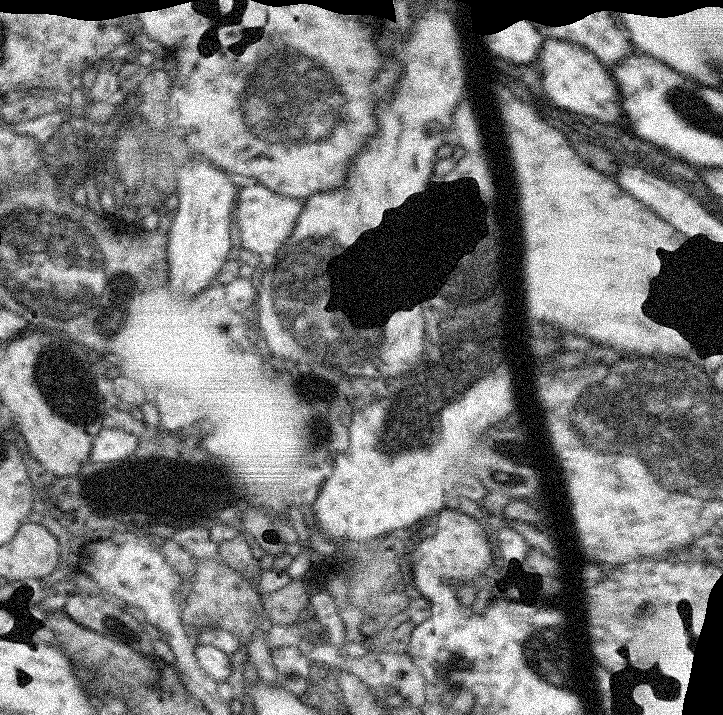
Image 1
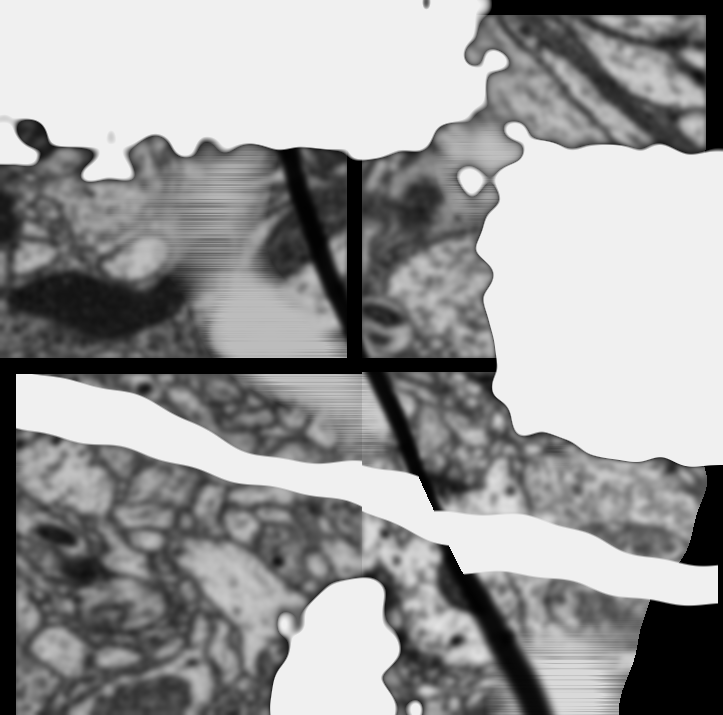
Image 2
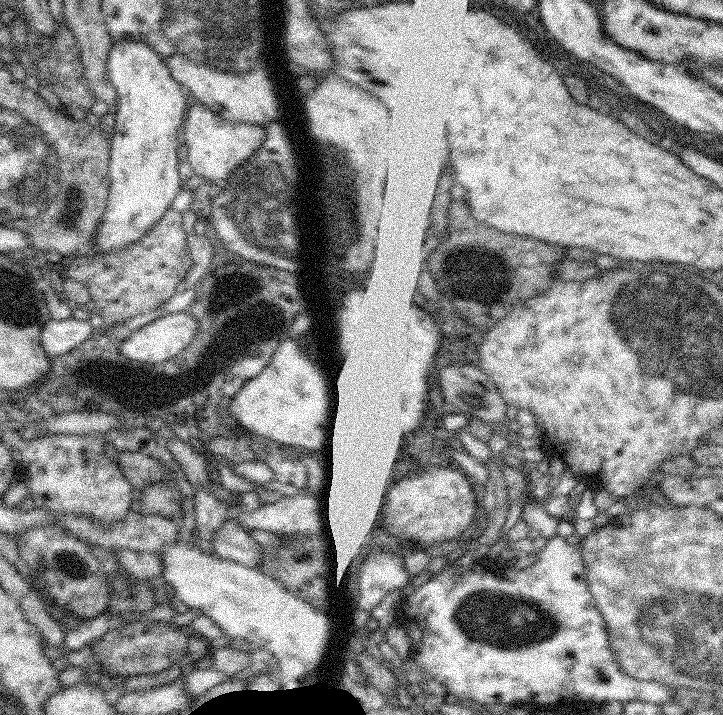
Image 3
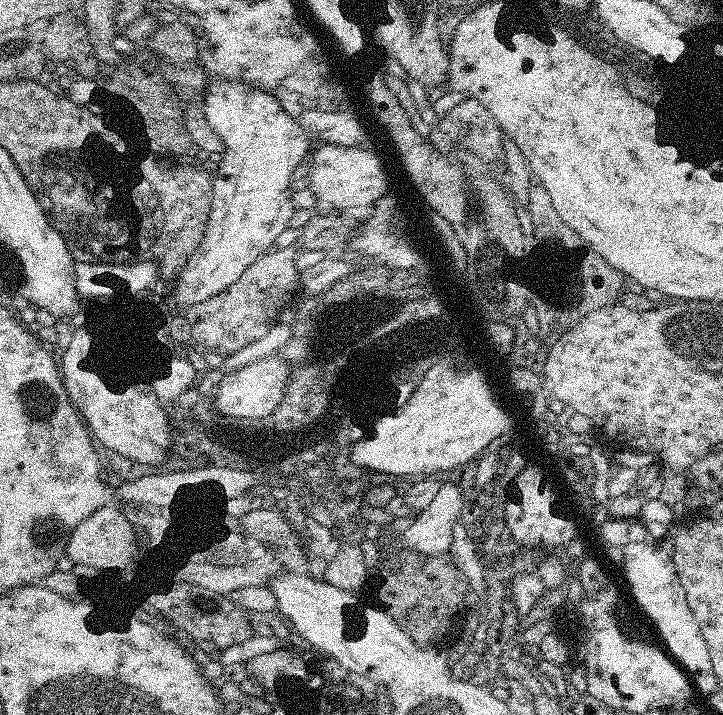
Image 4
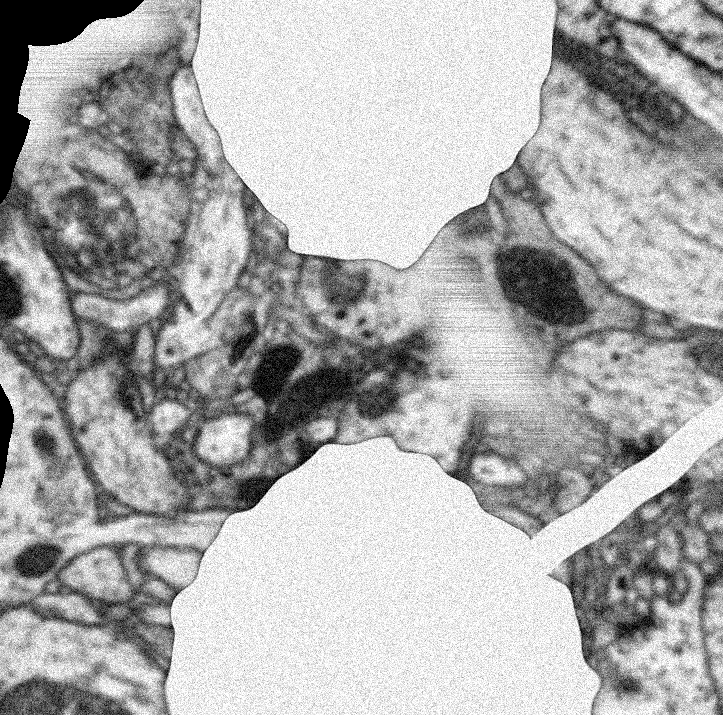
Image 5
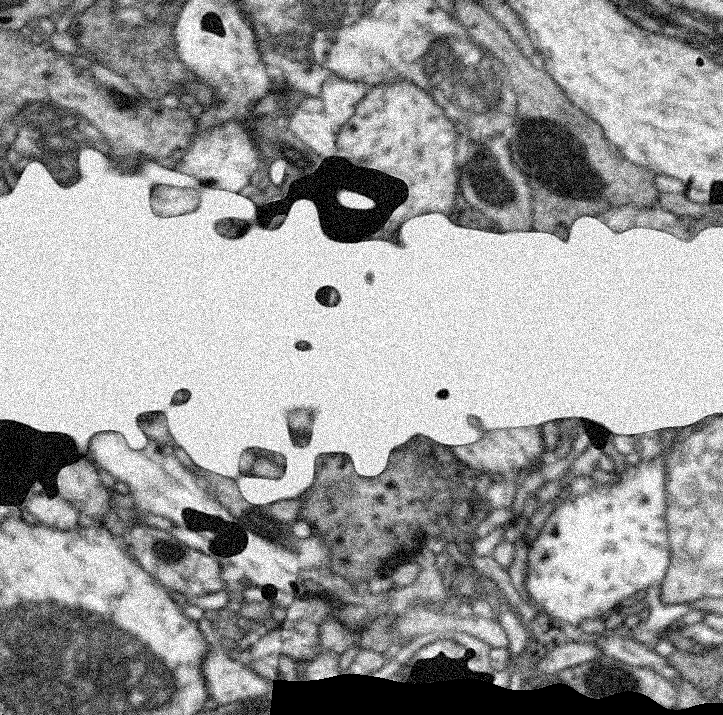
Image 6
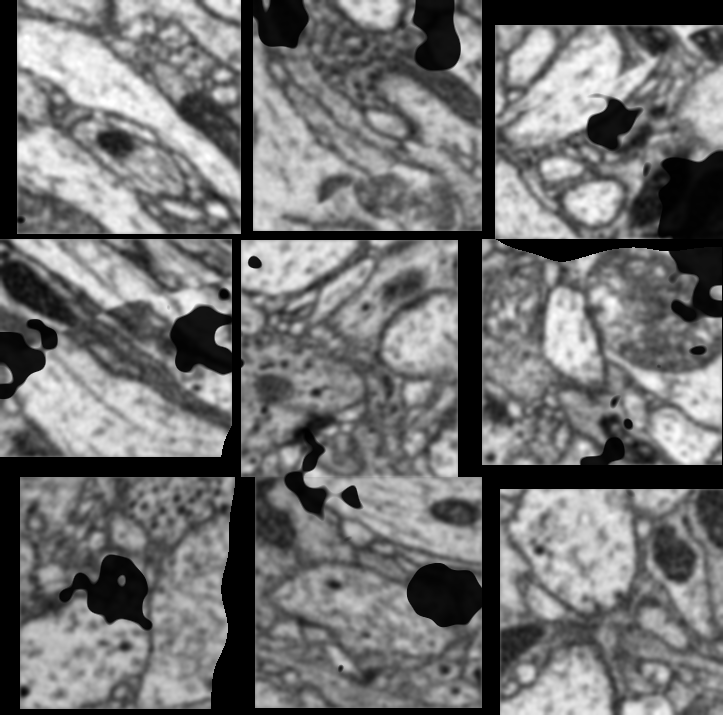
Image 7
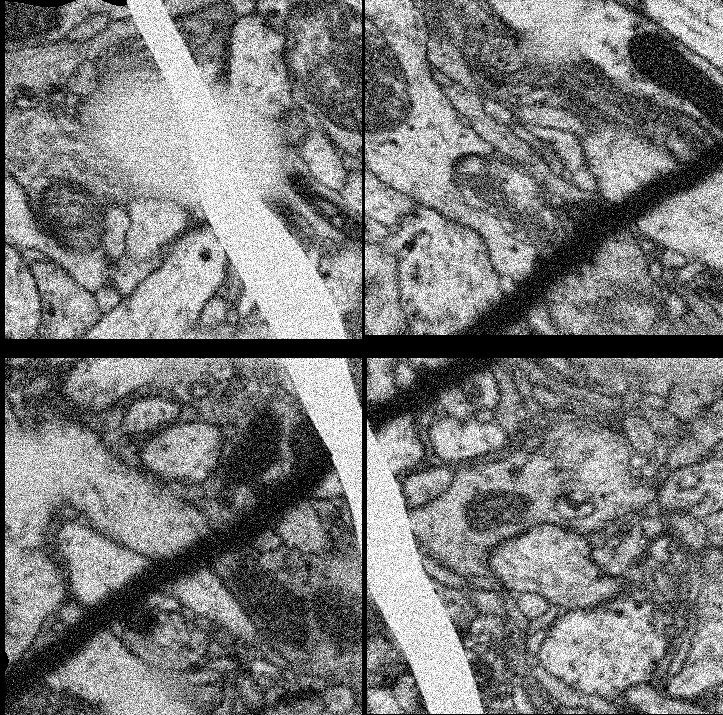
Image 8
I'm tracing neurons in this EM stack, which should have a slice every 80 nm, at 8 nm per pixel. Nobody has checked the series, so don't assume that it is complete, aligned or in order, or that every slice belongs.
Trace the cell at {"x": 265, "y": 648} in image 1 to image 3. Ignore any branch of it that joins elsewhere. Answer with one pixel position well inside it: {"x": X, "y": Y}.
{"x": 210, "y": 513}

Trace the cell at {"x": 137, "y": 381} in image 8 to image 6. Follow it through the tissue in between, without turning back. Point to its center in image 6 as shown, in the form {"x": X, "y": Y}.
{"x": 216, "y": 172}

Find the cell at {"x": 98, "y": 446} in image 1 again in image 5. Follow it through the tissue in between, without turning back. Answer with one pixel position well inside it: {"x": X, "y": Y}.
{"x": 165, "y": 418}

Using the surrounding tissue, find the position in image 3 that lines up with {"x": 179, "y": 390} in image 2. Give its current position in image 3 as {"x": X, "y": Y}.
{"x": 178, "y": 441}

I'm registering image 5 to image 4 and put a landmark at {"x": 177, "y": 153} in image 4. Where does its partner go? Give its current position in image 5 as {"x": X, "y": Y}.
{"x": 155, "y": 162}

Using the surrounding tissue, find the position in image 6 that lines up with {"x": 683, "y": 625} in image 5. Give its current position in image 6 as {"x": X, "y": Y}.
{"x": 642, "y": 478}

